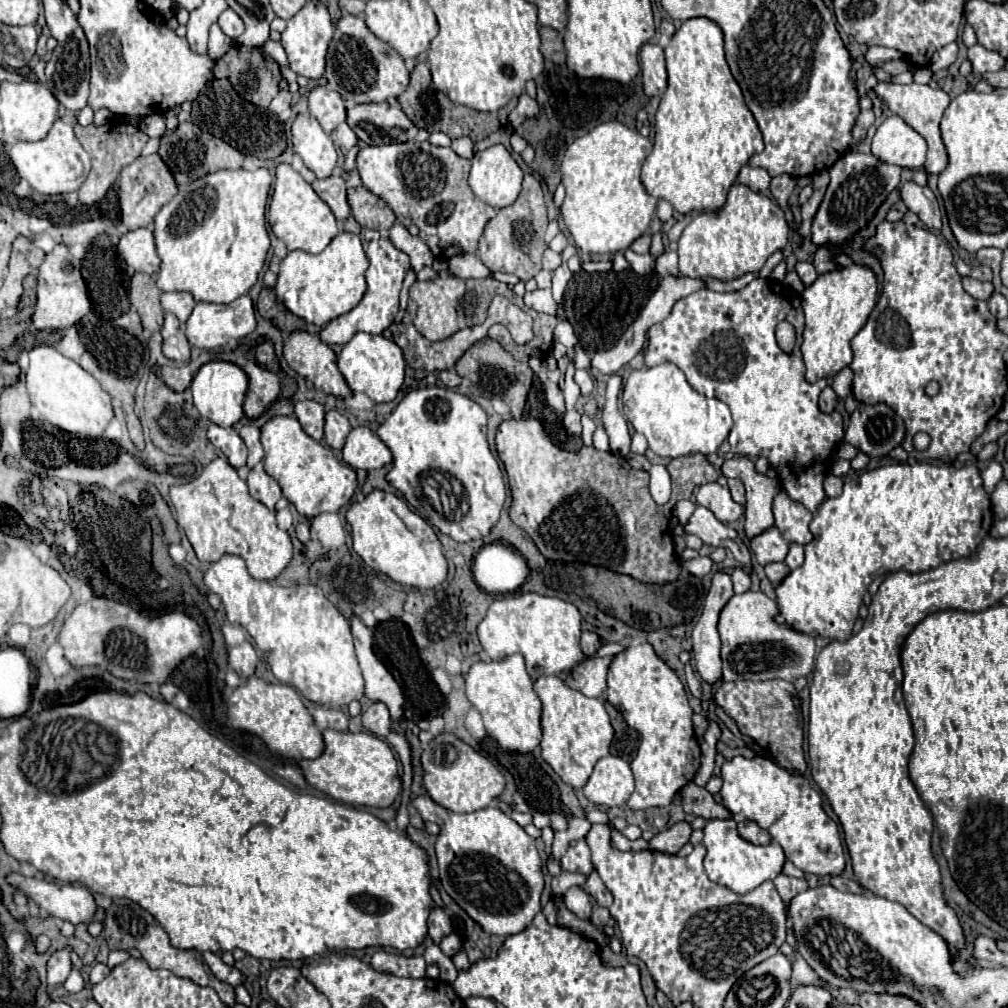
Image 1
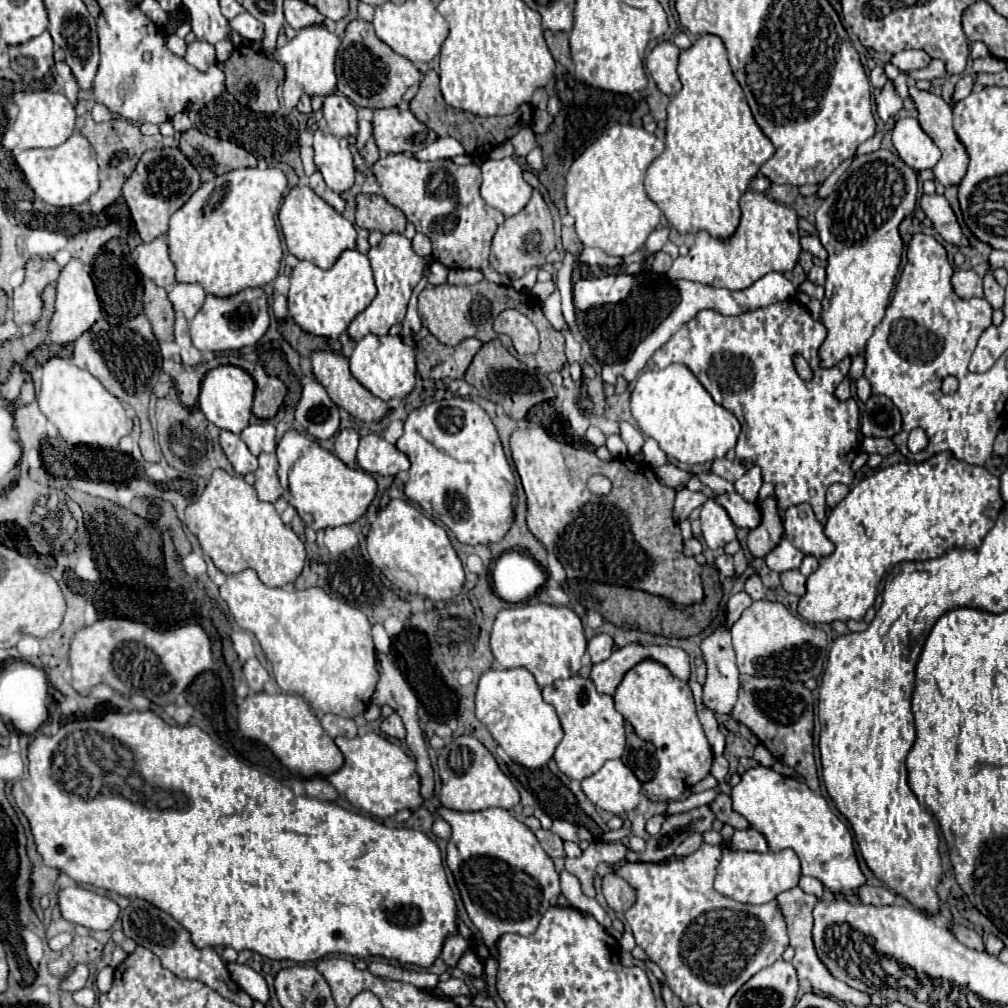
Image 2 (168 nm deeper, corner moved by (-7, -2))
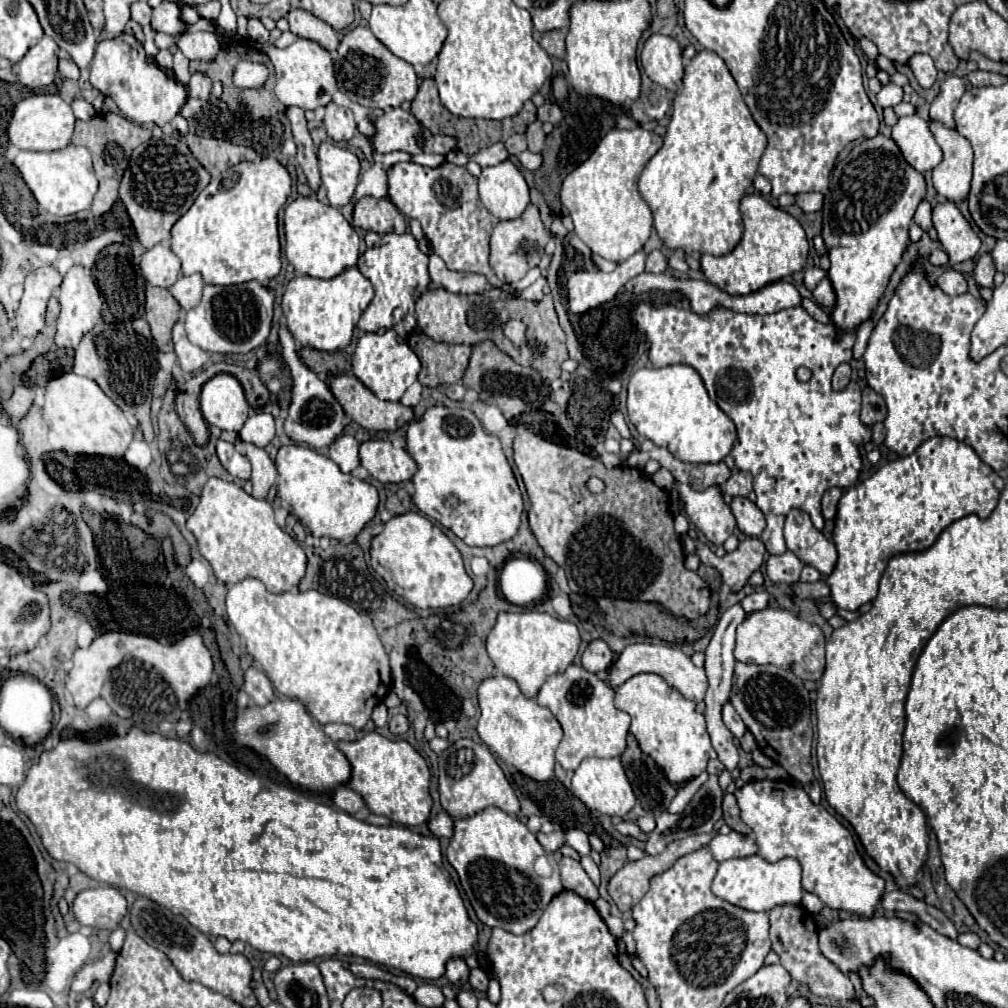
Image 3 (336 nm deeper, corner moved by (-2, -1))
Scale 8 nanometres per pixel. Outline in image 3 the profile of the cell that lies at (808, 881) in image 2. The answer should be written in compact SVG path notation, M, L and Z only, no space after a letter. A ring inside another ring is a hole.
M805 892L803 894L803 908L807 908L807 912L811 912L811 914L819 914L819 910L823 908L823 902L819 900L817 894Z

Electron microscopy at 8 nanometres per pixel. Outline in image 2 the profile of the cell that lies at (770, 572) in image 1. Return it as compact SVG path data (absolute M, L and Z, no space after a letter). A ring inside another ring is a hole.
M786 571L780 575L780 581L788 593L794 593L798 597L806 593L806 577L800 571Z

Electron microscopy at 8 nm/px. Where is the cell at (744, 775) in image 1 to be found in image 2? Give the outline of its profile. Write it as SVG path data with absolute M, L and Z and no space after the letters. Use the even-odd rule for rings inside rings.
M758 765L742 775L742 781L732 787L730 793L734 811L748 819L748 823L760 831L770 851L794 849L802 861L802 875L816 877L826 889L842 895L856 895L866 883L864 873L858 867L854 841L848 827L830 811L826 799L808 789L806 783L782 777L770 767Z

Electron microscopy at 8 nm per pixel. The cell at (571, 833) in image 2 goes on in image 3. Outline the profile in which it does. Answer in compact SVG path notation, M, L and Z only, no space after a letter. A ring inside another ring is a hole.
M569 828L569 830L565 830L563 834L565 834L565 844L567 844L567 846L575 848L581 856L587 856L587 854L589 854L591 846L589 846L587 834L585 834L583 830L579 830L579 828Z

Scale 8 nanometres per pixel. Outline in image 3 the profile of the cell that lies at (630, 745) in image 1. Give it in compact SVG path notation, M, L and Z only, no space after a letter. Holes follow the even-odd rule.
M627 736L627 750L621 754L621 764L635 788L635 796L639 798L645 810L663 812L669 808L669 802L675 798L677 790L665 780L657 764L641 752L637 740Z

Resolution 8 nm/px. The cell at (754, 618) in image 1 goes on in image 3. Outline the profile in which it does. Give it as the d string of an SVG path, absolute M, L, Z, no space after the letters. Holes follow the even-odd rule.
M765 608L751 612L737 626L735 660L745 664L773 664L779 668L789 668L801 680L819 682L825 668L825 636L817 624L805 622L783 608Z

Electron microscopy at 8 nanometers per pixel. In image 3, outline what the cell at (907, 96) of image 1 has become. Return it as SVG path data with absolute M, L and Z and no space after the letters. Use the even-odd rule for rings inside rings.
M931 120L929 128L943 150L943 160L933 168L933 186L937 194L945 196L947 200L961 202L967 198L971 182L971 144L967 144L957 130L945 128L937 120Z

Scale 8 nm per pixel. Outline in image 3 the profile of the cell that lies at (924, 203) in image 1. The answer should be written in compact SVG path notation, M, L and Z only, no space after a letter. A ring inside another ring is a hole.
M939 202L933 208L933 226L943 250L949 254L949 264L977 256L981 242L953 202Z

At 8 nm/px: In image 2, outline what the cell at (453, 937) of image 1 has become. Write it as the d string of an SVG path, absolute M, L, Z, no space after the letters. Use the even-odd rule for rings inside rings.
M466 951L466 953L464 953L464 957L460 959L458 967L460 967L468 977L482 977L482 971L484 971L482 961L480 961L472 951Z

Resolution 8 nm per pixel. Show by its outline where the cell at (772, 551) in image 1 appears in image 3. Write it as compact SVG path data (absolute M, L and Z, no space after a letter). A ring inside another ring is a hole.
M789 550L785 554L773 554L765 562L767 576L773 582L781 582L781 584L797 582L801 568L803 568L803 562L793 552L789 552Z

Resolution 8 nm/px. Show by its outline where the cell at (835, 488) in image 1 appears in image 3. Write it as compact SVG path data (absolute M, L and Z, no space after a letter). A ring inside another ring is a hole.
M829 488L829 490L825 490L823 500L821 500L821 510L823 510L823 518L825 520L833 520L835 518L837 502L839 502L841 494L843 494L841 488Z

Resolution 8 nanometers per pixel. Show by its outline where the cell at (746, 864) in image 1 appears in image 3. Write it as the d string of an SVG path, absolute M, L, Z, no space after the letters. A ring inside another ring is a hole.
M759 854L747 856L747 858L731 858L731 860L725 860L719 864L719 870L717 870L717 876L713 880L711 890L715 896L719 896L719 898L723 898L735 906L741 906L745 910L753 910L753 912L769 912L771 908L775 908L779 904L787 904L787 902L789 904L801 904L801 894L803 894L801 864L795 858L781 858L779 862L767 862Z

